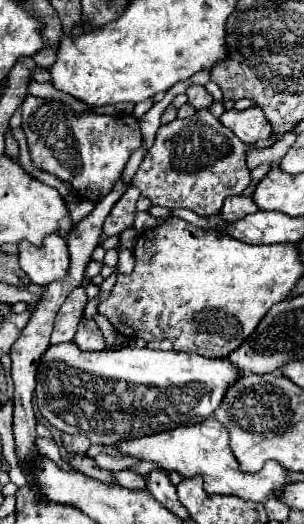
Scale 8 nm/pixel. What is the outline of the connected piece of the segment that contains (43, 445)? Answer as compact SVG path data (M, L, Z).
M51 437L36 438L36 445L40 448L40 452L48 456L58 467L67 472L75 472L76 470L71 467L65 460L60 458L59 446Z

